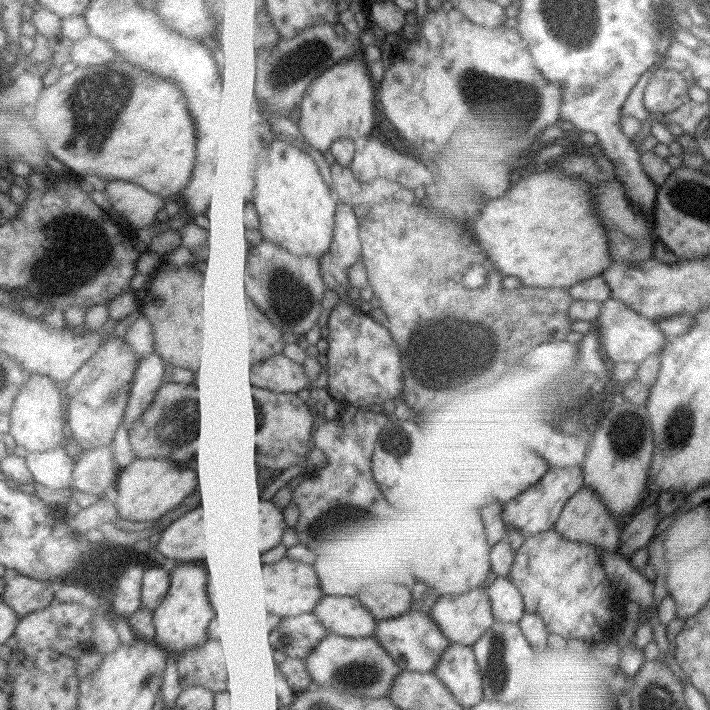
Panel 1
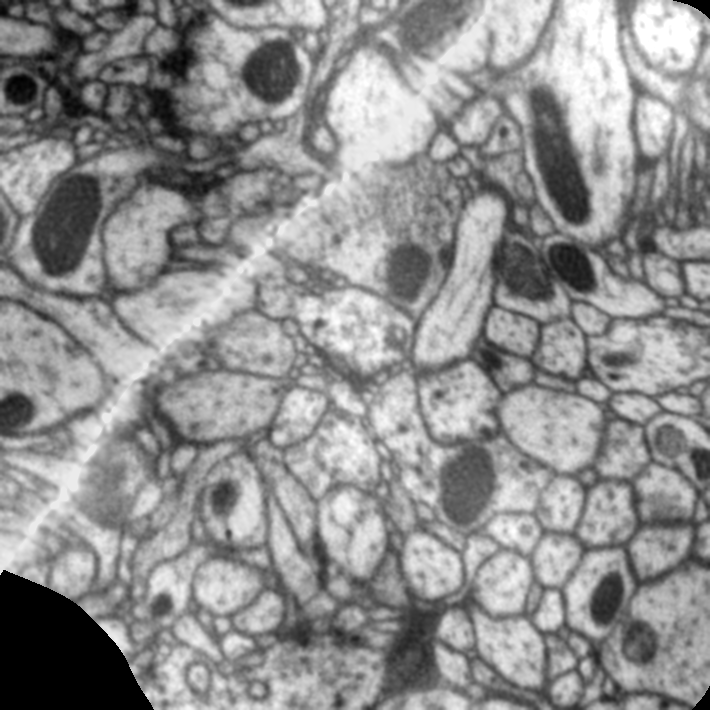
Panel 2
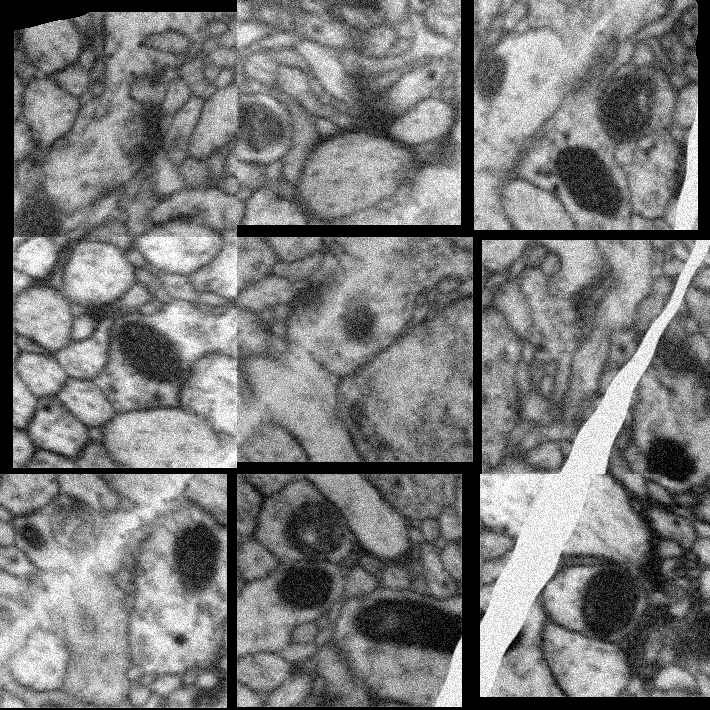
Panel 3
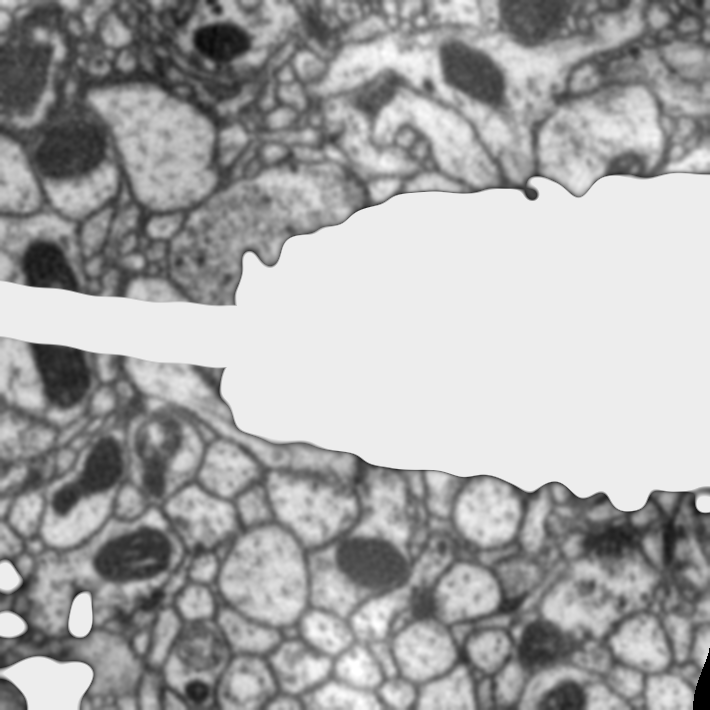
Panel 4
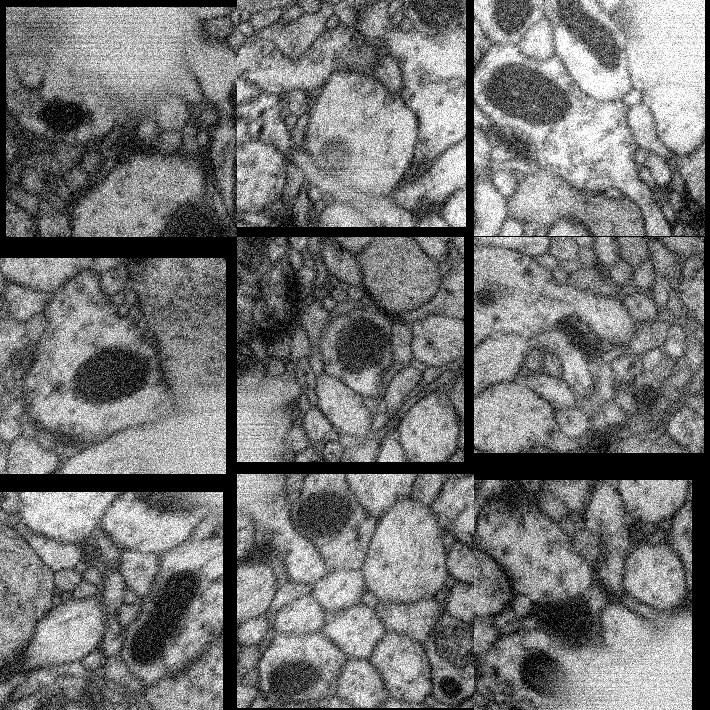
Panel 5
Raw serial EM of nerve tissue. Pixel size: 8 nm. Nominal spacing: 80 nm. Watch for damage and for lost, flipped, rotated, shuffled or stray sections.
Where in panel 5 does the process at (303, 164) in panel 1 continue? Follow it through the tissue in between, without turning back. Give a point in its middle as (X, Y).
(506, 419)

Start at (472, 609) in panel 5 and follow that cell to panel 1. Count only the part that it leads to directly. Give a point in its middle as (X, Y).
(507, 604)

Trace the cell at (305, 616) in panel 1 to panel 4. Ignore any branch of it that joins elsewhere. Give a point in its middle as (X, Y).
(396, 694)

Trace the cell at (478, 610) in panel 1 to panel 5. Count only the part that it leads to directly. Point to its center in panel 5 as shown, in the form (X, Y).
(413, 622)

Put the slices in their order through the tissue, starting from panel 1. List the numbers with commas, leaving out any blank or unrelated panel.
1, 2, 3, 4, 5

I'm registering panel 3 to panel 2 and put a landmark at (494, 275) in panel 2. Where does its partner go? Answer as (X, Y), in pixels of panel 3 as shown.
(329, 494)

